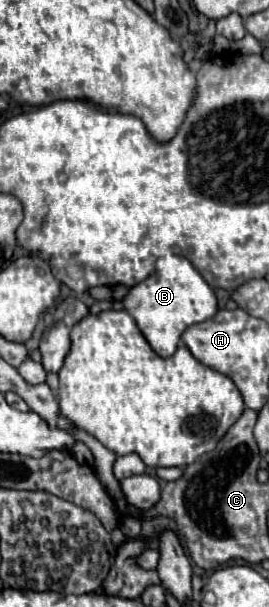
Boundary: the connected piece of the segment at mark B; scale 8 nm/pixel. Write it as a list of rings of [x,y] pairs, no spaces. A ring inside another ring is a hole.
[[[175,255],[161,257],[157,261],[157,271],[139,285],[131,287],[123,297],[123,305],[127,313],[133,315],[137,327],[159,357],[171,357],[175,353],[181,335],[189,325],[211,319],[217,313],[217,297],[213,289],[185,257]]]

